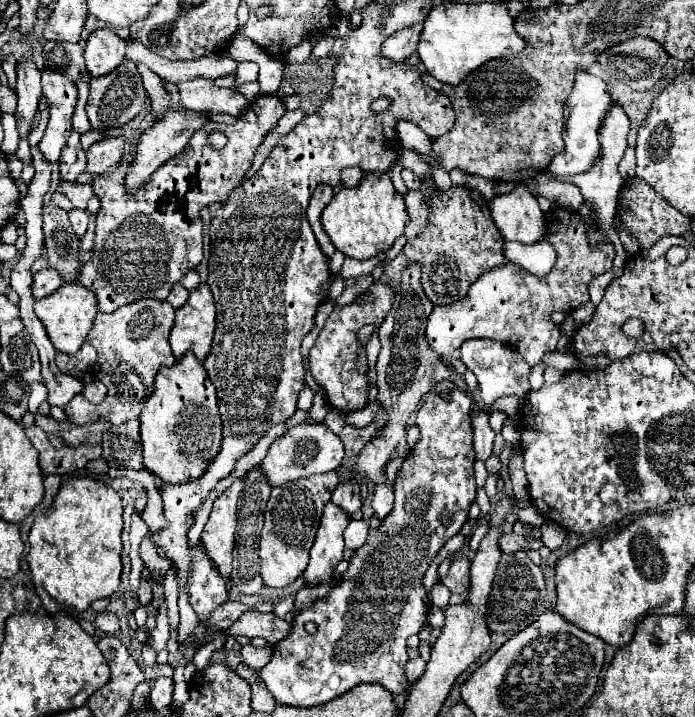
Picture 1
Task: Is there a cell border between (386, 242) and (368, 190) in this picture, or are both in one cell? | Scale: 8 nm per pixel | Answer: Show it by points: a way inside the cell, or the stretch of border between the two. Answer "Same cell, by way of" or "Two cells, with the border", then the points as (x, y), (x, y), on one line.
Same cell, by way of (390, 236), (390, 225), (383, 208)

